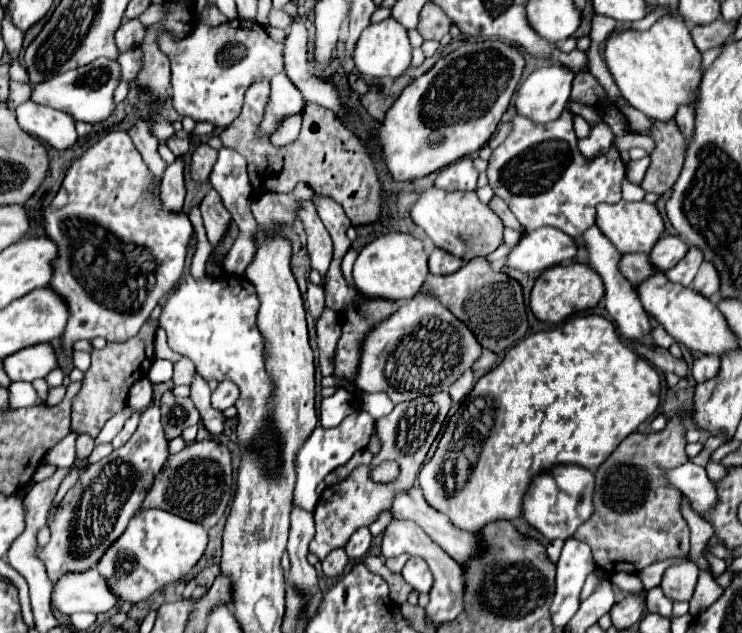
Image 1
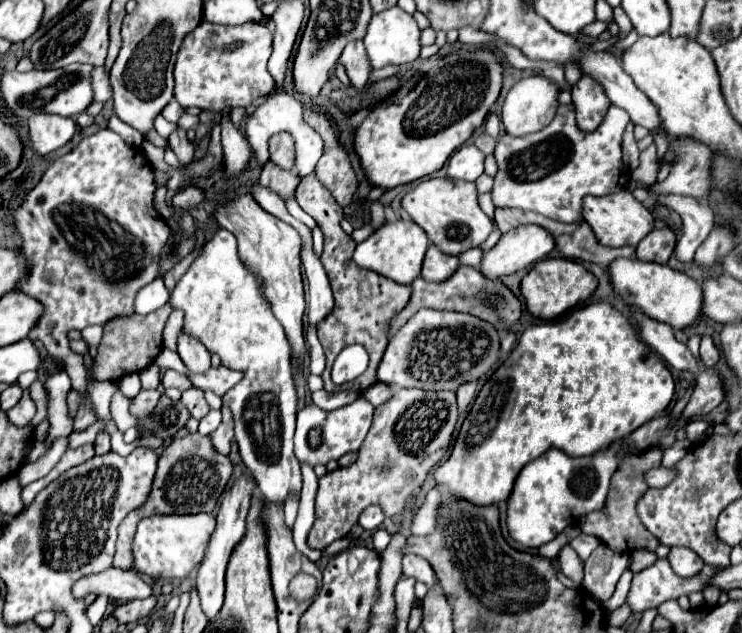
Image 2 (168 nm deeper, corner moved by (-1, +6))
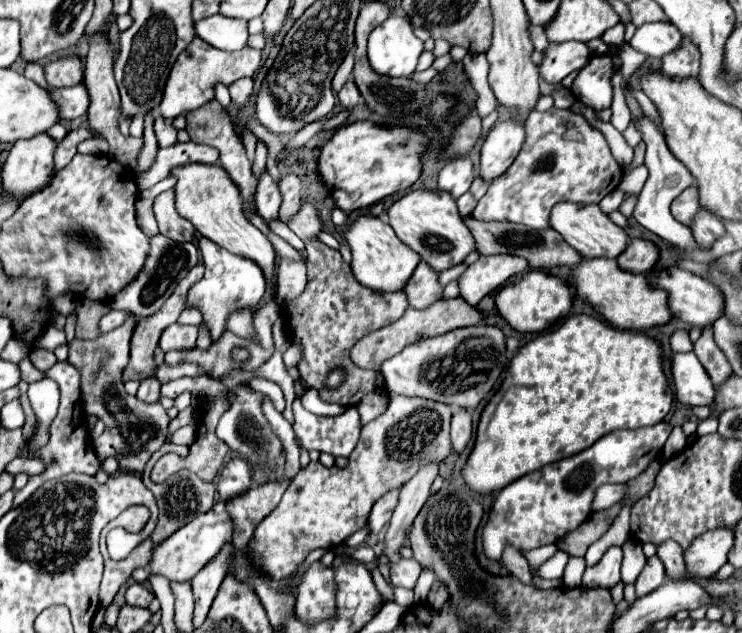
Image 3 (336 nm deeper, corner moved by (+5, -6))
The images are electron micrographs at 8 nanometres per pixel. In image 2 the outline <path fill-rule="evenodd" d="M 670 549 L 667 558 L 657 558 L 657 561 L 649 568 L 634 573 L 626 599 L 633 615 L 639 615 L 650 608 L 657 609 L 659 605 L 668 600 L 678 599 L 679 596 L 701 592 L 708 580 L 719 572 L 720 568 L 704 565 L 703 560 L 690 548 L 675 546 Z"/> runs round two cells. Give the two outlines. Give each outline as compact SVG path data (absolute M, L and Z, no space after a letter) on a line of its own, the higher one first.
M679 546L670 549L667 558L676 576L683 578L698 576L704 567L704 563L695 552L692 552L690 548Z
M657 558L649 568L634 573L626 601L633 615L639 615L650 608L657 609L668 600L703 591L708 580L719 569L704 565L698 576L683 578L676 576L668 558Z

